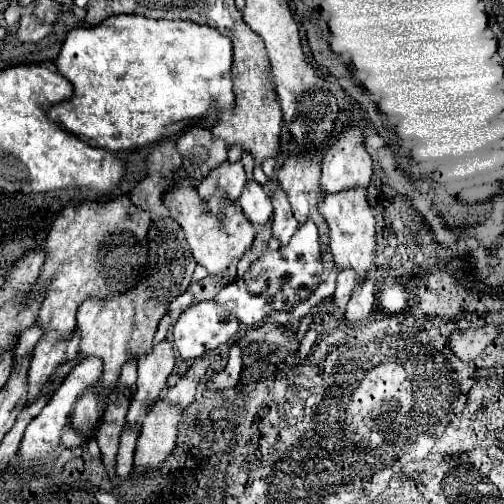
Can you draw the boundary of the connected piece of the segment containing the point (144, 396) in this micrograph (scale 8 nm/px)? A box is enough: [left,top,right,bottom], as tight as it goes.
[126,340,174,428]

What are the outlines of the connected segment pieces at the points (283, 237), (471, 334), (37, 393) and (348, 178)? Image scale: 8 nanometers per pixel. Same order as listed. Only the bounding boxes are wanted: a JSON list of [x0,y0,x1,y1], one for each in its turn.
[[272,186,298,246],[450,326,498,362],[24,332,80,408],[320,128,372,194]]

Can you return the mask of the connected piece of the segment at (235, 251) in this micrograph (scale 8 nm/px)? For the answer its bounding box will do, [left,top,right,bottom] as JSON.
[164,184,256,274]

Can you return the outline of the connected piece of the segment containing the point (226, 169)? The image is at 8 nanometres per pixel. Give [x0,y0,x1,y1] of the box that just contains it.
[198,162,246,202]

